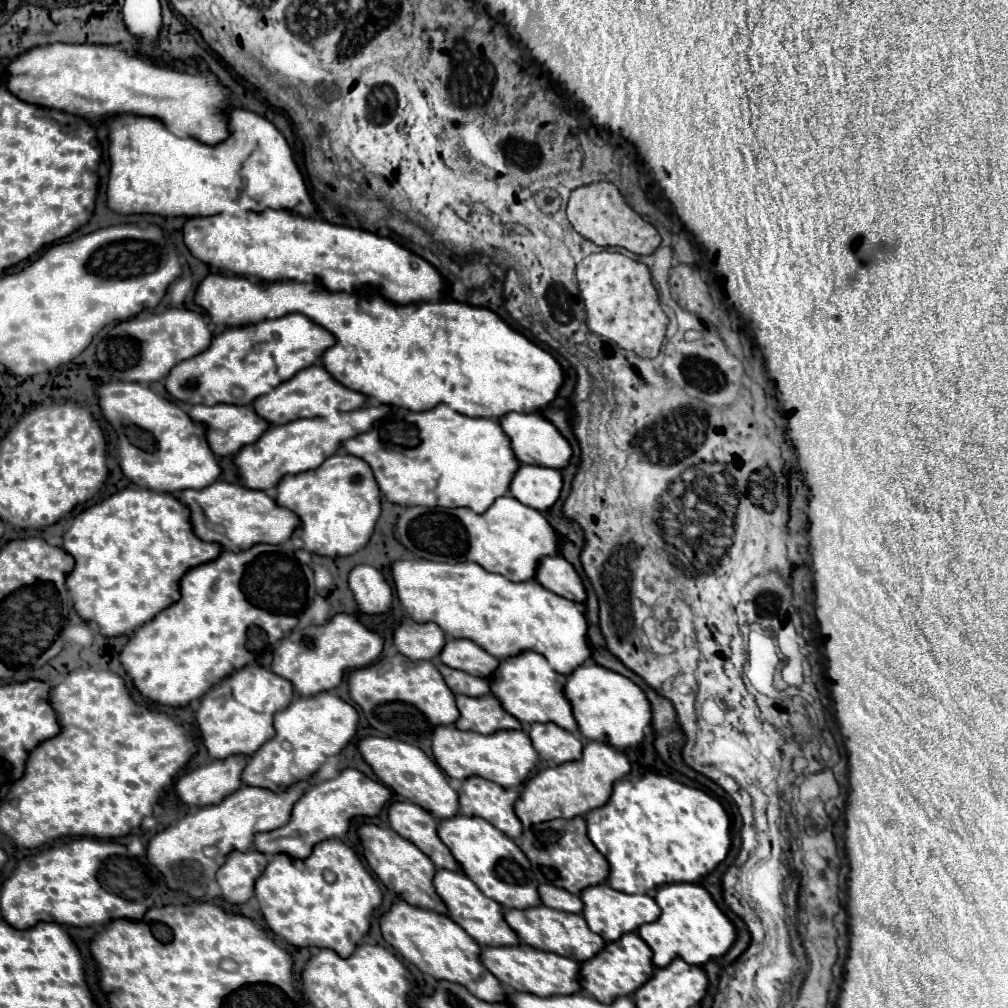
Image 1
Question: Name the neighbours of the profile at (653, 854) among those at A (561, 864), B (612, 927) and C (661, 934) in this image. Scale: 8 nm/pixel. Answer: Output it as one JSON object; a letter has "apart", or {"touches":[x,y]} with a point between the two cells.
{"A":{"touches":[597,848]},"B":{"touches":[625,891]},"C":{"touches":[674,882]}}

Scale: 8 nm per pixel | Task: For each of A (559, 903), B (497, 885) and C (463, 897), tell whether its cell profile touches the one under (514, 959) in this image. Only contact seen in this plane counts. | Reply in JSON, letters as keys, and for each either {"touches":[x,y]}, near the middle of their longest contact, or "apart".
{"A":"apart","B":"apart","C":{"touches":[500,945]}}

